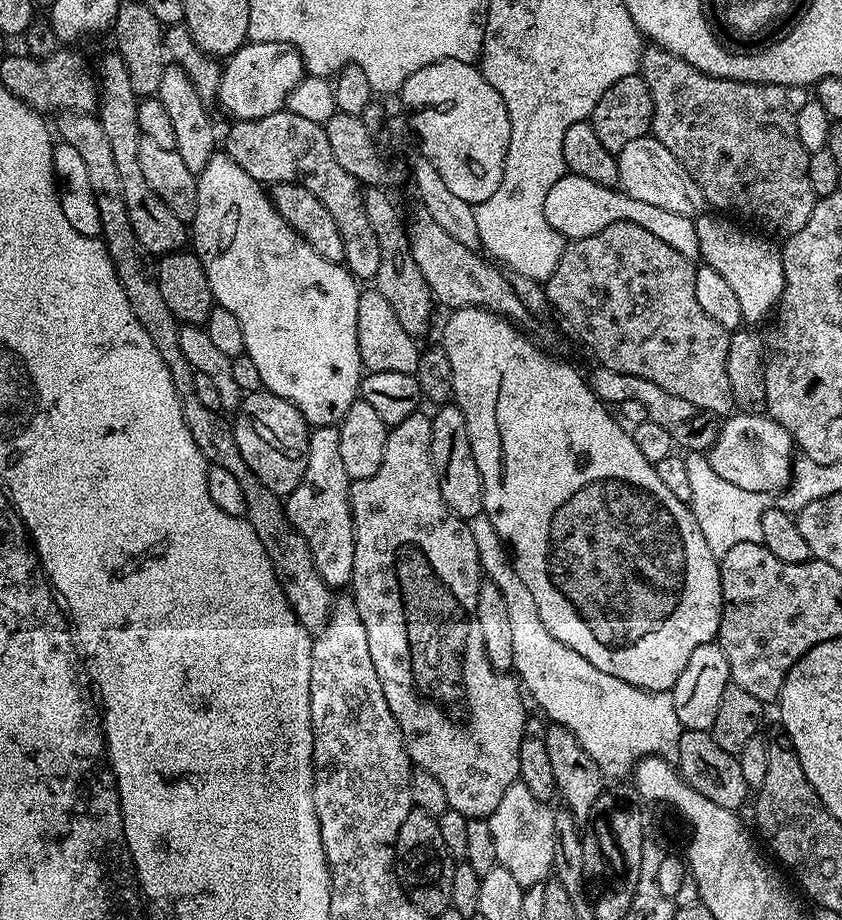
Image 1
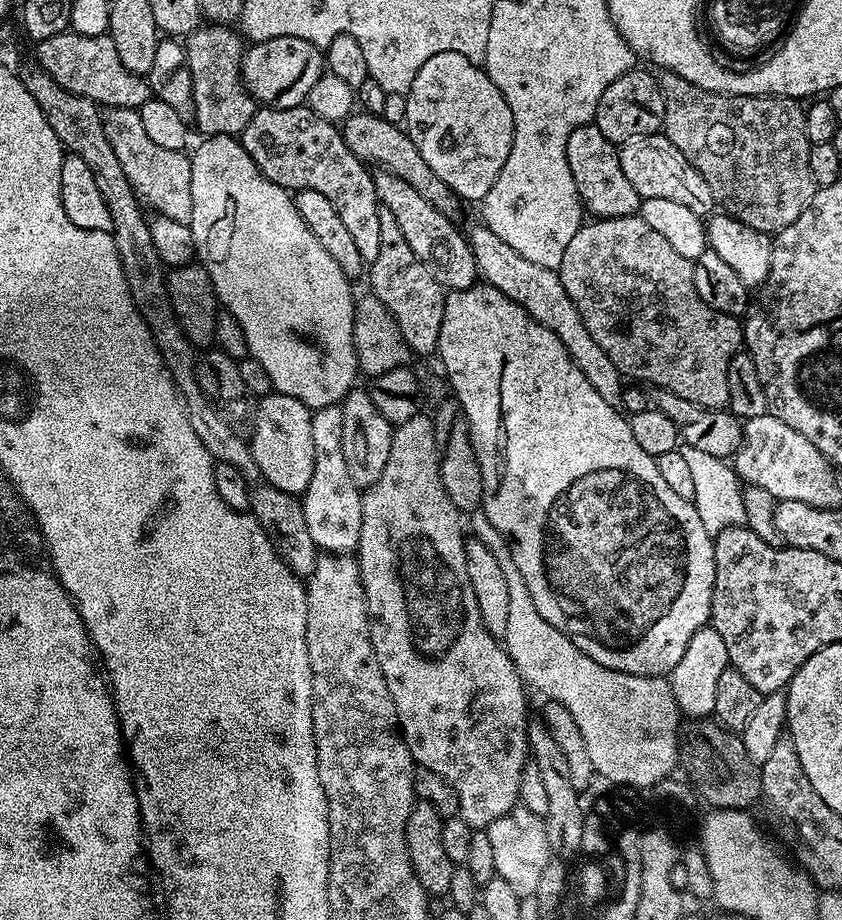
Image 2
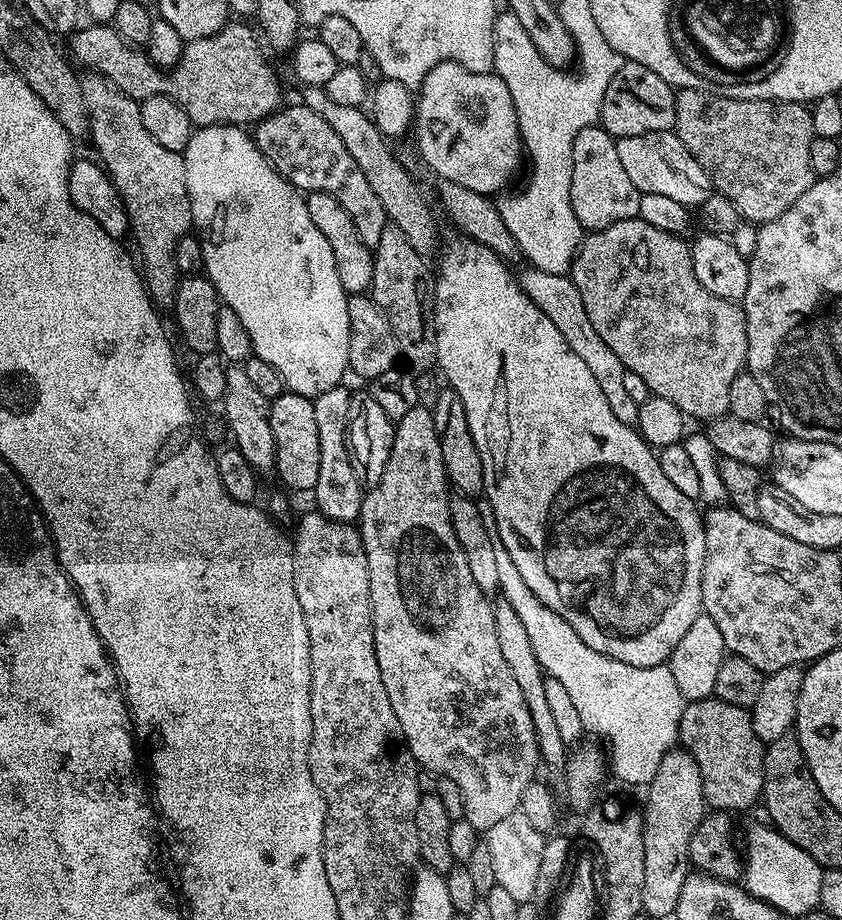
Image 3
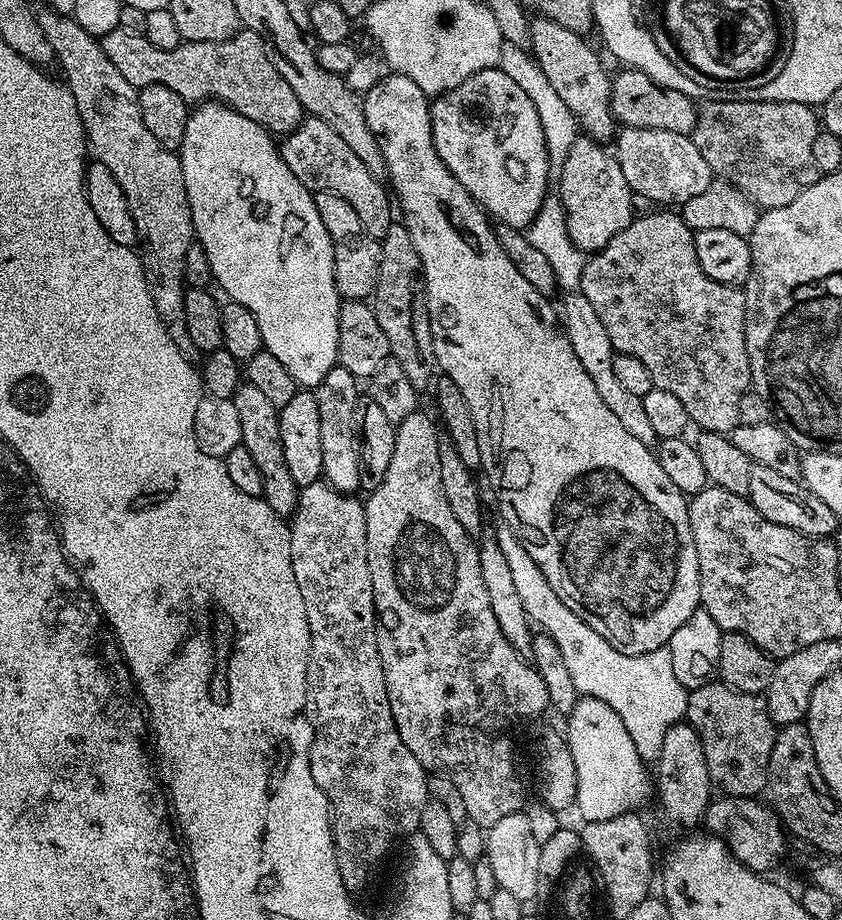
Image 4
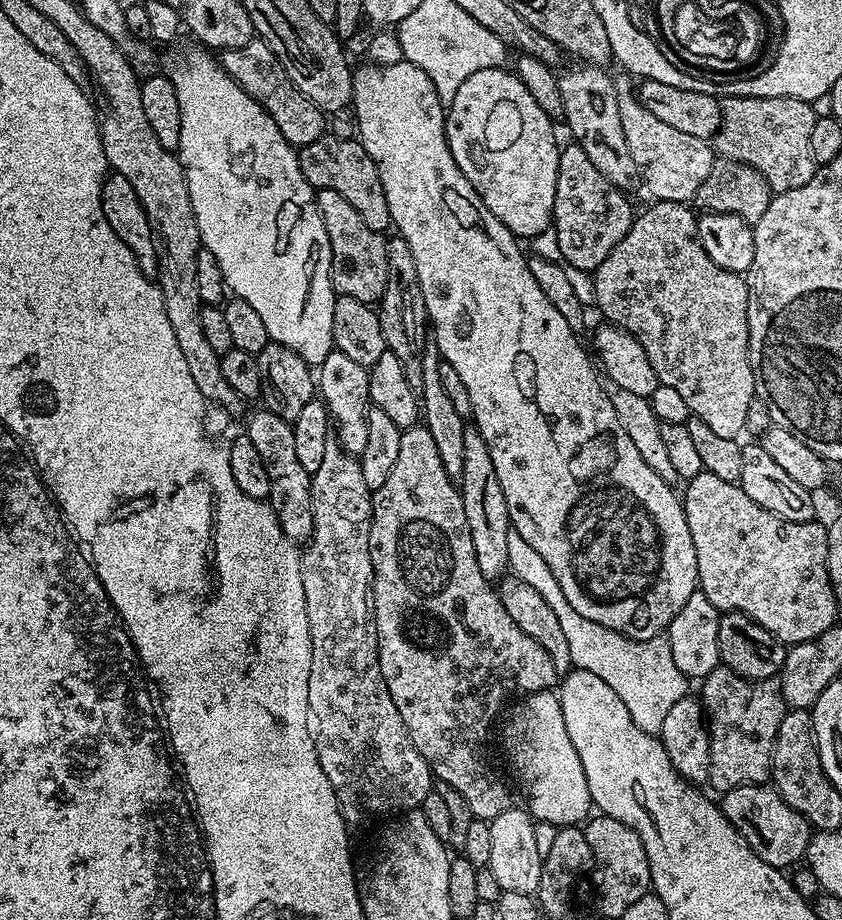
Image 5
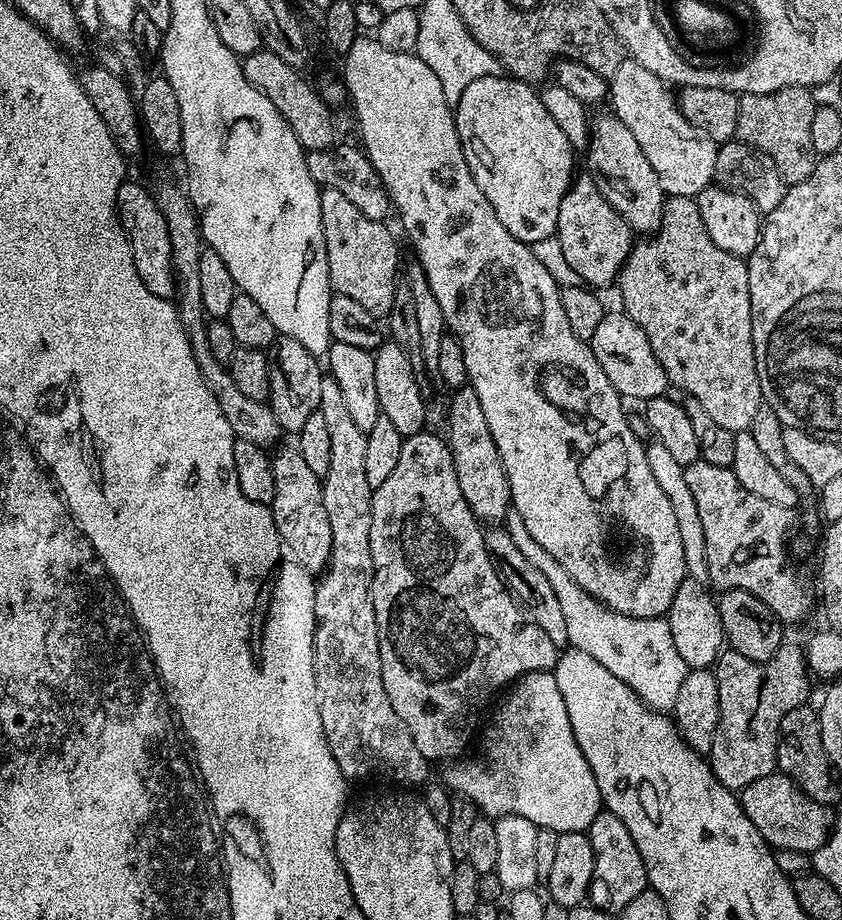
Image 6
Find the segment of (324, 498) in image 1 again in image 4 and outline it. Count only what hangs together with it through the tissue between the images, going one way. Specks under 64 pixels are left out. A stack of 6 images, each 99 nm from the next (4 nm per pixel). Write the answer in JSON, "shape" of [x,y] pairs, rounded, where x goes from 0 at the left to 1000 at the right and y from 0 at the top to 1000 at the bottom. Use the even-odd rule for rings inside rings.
{"shape":[[[403,398],[394,400],[387,411],[373,423],[378,433],[378,450],[382,453],[382,507],[384,521],[405,537],[423,537],[429,534],[425,520],[425,498],[428,485],[423,468],[423,442],[430,429],[425,410],[416,402]]]}

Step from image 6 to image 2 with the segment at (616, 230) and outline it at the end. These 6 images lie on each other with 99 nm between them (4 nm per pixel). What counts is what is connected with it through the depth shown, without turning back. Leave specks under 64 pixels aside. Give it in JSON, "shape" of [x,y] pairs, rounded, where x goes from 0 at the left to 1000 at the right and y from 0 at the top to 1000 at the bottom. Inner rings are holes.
{"shape":[[[708,134],[692,135],[679,142],[672,154],[672,176],[677,176],[689,221],[697,229],[700,226],[704,230],[704,236],[723,239],[759,232],[762,214],[753,202],[748,202],[748,193],[743,193],[739,186],[736,162],[723,154]]]}

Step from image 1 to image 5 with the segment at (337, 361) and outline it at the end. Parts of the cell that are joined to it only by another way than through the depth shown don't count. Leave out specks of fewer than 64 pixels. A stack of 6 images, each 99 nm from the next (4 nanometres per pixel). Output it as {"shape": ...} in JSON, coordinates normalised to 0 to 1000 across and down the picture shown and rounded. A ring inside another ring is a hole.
{"shape":[[[227,51],[207,58],[192,78],[203,87],[207,102],[211,102],[211,120],[216,120],[211,168],[226,207],[226,224],[235,241],[238,264],[254,276],[264,292],[267,314],[279,325],[302,333],[316,354],[319,371],[340,376],[367,398],[379,398],[387,385],[397,382],[394,360],[400,321],[394,314],[392,259],[375,223],[375,209],[359,189],[353,162],[335,150],[325,128],[267,80],[248,53]]]}

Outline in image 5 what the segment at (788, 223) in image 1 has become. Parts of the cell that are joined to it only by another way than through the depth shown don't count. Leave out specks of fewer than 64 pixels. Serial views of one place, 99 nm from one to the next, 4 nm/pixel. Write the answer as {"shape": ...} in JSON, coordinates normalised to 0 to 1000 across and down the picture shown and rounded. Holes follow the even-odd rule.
{"shape":[[[861,104],[855,109],[857,133],[855,134],[855,140],[850,142],[848,149],[849,168],[862,174],[871,174],[878,178],[884,178],[887,183],[899,187],[917,203],[918,210],[932,209],[933,207],[948,207],[948,202],[957,202],[957,198],[962,198],[962,193],[967,193],[971,182],[967,176],[967,167],[962,167],[962,145],[967,141],[967,133],[971,125],[970,118],[967,120],[964,117],[968,116],[961,110],[949,109],[942,104]]]}

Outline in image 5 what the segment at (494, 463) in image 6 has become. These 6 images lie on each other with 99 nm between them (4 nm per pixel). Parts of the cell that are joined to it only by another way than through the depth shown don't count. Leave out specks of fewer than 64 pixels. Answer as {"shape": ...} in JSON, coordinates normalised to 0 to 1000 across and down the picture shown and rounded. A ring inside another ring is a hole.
{"shape":[[[563,463],[552,464],[551,498],[549,515],[544,523],[549,550],[553,554],[553,567],[558,571],[558,586],[563,588],[563,607],[568,607],[568,620],[580,632],[589,633],[605,621],[601,592],[608,577],[606,559],[601,554],[601,541],[596,537],[596,527],[587,512],[587,501],[582,499],[582,489],[572,472]]]}

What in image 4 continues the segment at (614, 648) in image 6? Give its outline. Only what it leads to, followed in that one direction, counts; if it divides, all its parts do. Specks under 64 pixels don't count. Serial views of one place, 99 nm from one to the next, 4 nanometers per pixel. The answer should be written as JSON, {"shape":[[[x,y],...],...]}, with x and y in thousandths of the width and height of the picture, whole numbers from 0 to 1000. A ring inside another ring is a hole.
{"shape":[[[597,567],[590,571],[587,585],[591,593],[596,593],[601,615],[606,615],[606,625],[610,628],[610,638],[620,649],[620,659],[633,679],[645,690],[658,693],[658,698],[663,698],[663,707],[667,707],[667,720],[672,720],[672,725],[677,728],[677,737],[682,737],[685,753],[689,757],[704,757],[720,763],[720,767],[724,767],[724,772],[729,772],[729,776],[739,780],[743,793],[748,793],[748,802],[753,802],[753,811],[760,823],[767,828],[783,827],[786,802],[791,802],[791,793],[796,793],[796,789],[809,786],[814,782],[812,773],[817,766],[818,754],[818,749],[812,748],[810,741],[805,741],[805,736],[800,734],[800,723],[796,721],[793,703],[752,713],[739,711],[739,707],[729,707],[729,702],[724,702],[724,698],[720,698],[715,689],[701,685],[701,680],[696,680],[696,676],[691,676],[691,672],[686,672],[686,667],[682,667],[682,663],[677,663],[677,659],[672,659],[672,654],[667,654],[667,650],[658,646],[658,637],[648,633],[648,624],[644,624],[644,620],[639,620],[639,611],[634,611],[634,607],[625,602],[622,590],[613,584],[610,576],[606,576],[606,572]]]}

